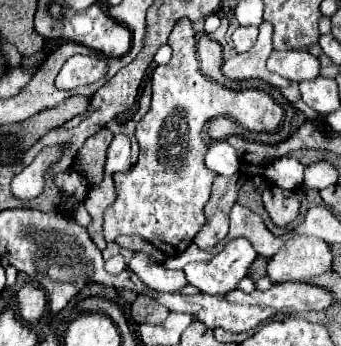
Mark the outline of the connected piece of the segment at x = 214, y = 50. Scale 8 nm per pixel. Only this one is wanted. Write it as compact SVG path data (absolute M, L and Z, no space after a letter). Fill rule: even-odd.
M202 36L198 40L198 60L200 60L200 66L202 66L202 72L206 76L210 76L212 80L224 84L226 88L232 88L232 84L238 84L238 82L232 82L228 80L224 74L222 74L222 64L224 64L224 56L222 56L222 46L208 38L208 36Z

